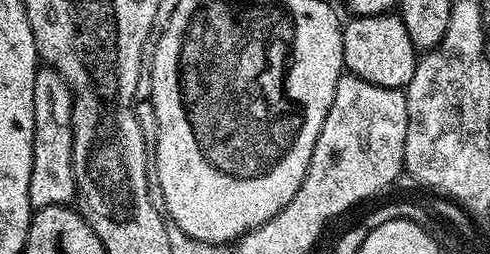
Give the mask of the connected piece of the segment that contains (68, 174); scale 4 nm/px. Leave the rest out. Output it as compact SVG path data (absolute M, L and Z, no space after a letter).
M39 67L34 83L34 153L32 174L28 182L31 209L53 204L69 205L75 199L74 163L72 162L72 134L70 119L72 106L70 89L52 68Z

